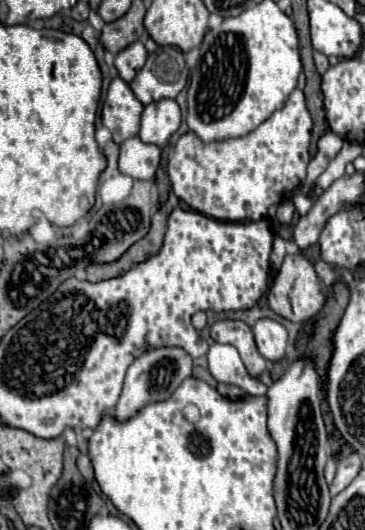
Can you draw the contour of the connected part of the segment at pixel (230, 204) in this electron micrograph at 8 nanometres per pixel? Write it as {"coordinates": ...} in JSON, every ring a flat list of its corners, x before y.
{"coordinates":[[296,88,282,110,274,112,268,120,264,120,264,124,260,124,252,134,244,138,232,138,228,140,228,144,224,142,206,144,194,132,186,132,184,136,180,136,168,160,168,176,176,196,200,214,230,222,260,220,268,214,268,208,272,204,290,198,290,192,296,190,300,182,306,178,306,166,310,162,308,146,310,146,310,112,306,110,302,90]]}

